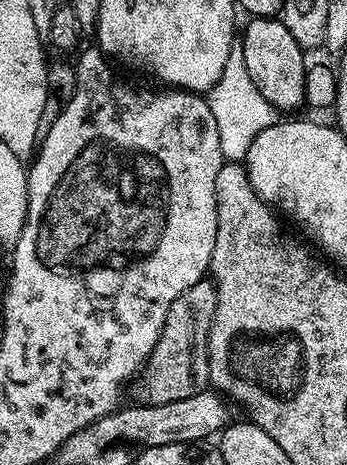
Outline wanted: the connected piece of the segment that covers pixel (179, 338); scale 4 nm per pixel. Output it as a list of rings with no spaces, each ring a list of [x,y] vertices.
[[[209,279],[187,287],[187,291],[171,303],[163,331],[140,378],[142,391],[149,393],[148,404],[179,403],[179,399],[201,393],[209,385],[209,332],[216,306],[217,286]]]

